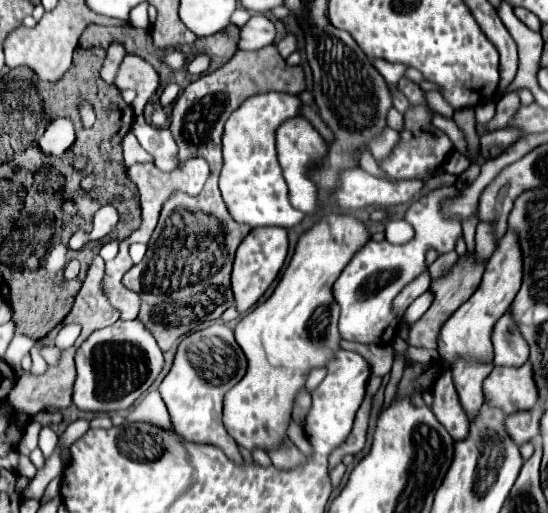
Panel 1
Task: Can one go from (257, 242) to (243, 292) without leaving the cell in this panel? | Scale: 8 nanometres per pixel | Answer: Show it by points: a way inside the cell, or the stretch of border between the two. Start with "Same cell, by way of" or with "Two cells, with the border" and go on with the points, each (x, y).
Same cell, by way of (242, 268)

